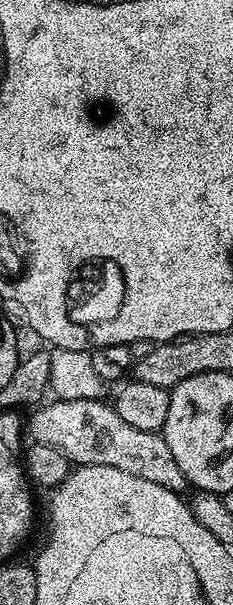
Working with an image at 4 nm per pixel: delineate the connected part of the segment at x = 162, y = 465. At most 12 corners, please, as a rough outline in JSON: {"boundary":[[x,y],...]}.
{"boundary":[[57,399],[28,418],[33,441],[78,466],[184,493],[161,433],[101,399]]}

